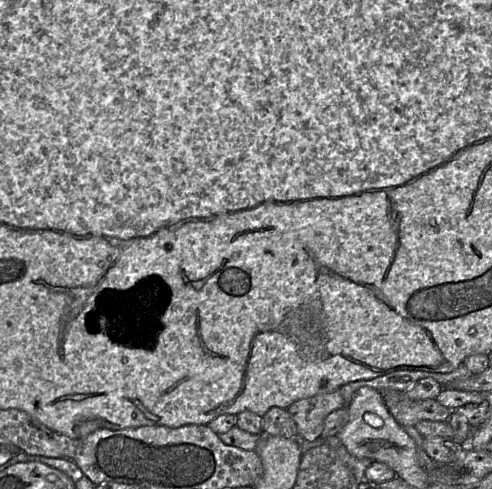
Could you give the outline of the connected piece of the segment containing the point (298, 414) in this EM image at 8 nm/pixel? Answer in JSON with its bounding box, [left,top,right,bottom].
[286,389,345,441]

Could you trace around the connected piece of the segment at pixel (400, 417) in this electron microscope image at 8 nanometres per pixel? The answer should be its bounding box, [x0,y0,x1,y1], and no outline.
[379,389,452,427]

